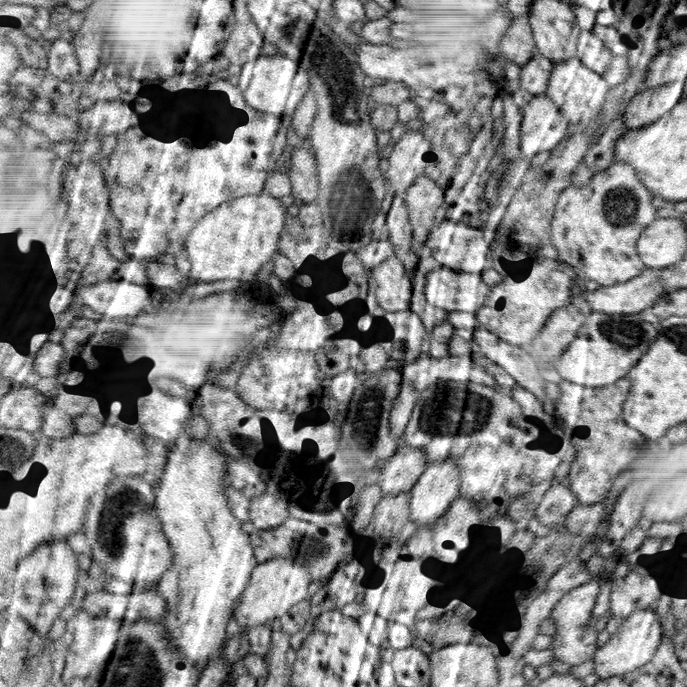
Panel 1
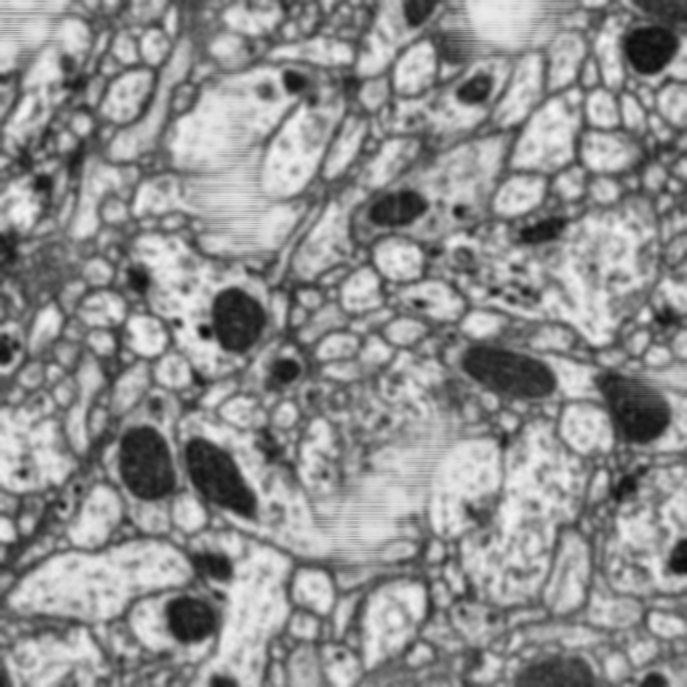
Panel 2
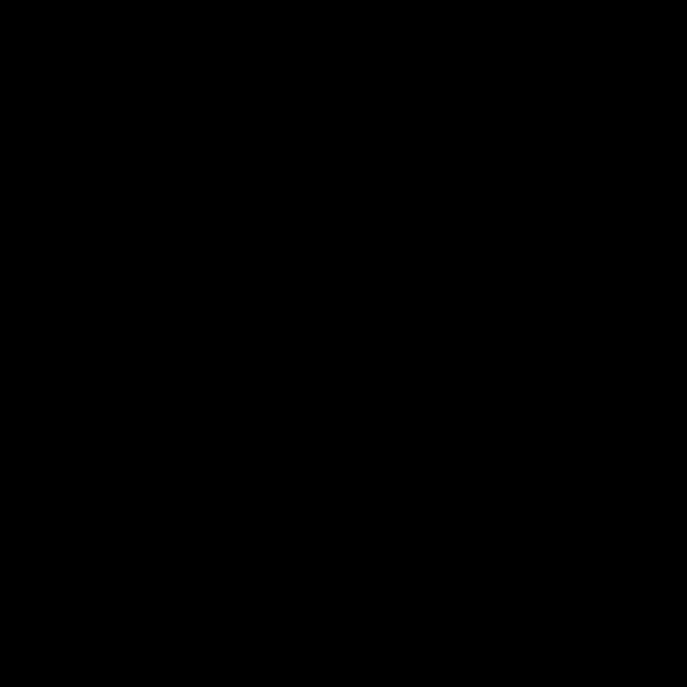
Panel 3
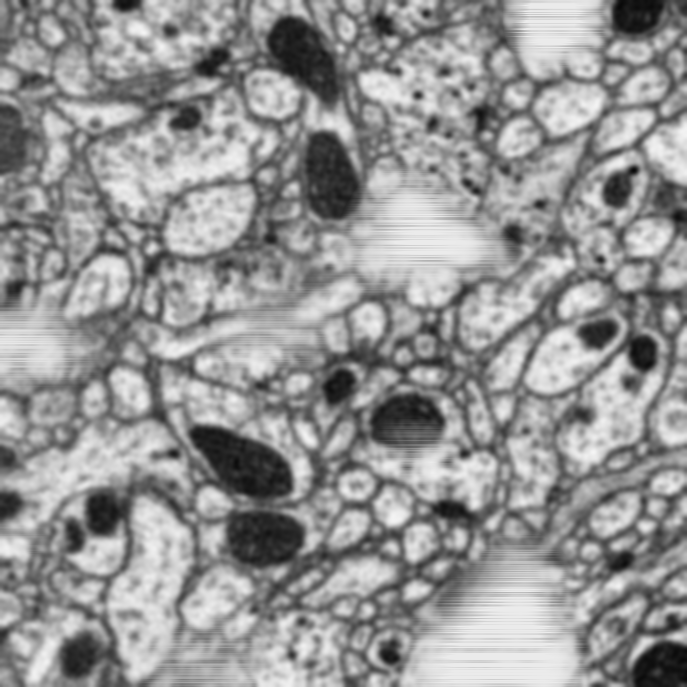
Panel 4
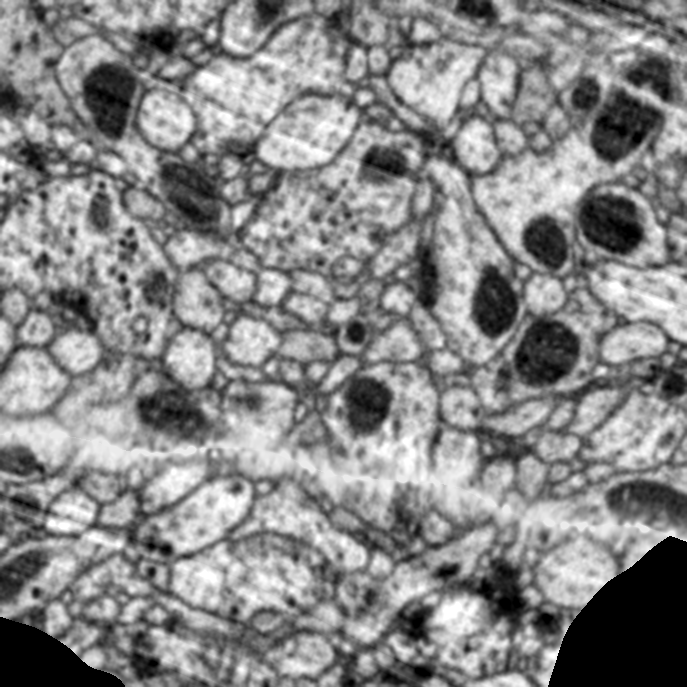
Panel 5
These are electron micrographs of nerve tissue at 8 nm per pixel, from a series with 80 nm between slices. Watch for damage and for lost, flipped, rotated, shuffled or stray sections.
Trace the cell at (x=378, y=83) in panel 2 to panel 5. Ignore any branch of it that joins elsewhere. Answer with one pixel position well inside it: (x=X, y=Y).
(x=120, y=515)

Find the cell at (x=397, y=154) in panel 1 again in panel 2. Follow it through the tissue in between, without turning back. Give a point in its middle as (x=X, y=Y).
(x=482, y=324)

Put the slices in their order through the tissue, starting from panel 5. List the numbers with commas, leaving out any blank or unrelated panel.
5, 2, 4, 1

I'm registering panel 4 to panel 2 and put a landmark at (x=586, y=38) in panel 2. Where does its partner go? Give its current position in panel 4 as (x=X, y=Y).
(x=655, y=73)

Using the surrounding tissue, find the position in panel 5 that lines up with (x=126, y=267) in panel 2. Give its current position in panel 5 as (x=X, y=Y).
(x=404, y=516)

